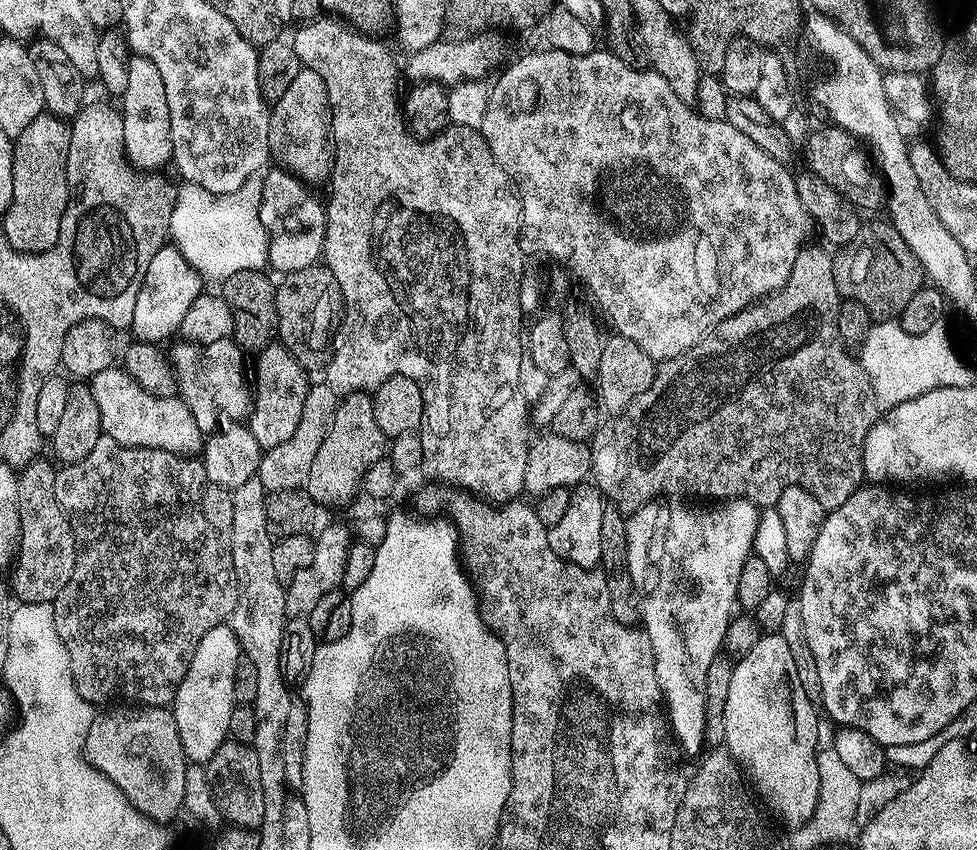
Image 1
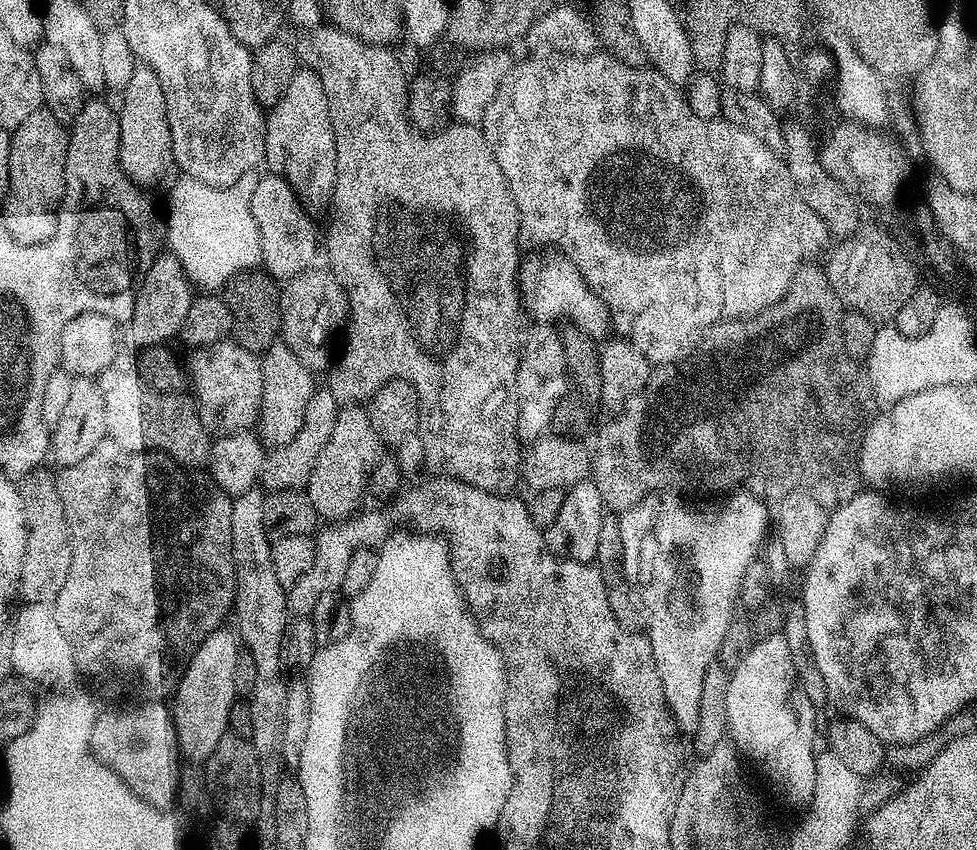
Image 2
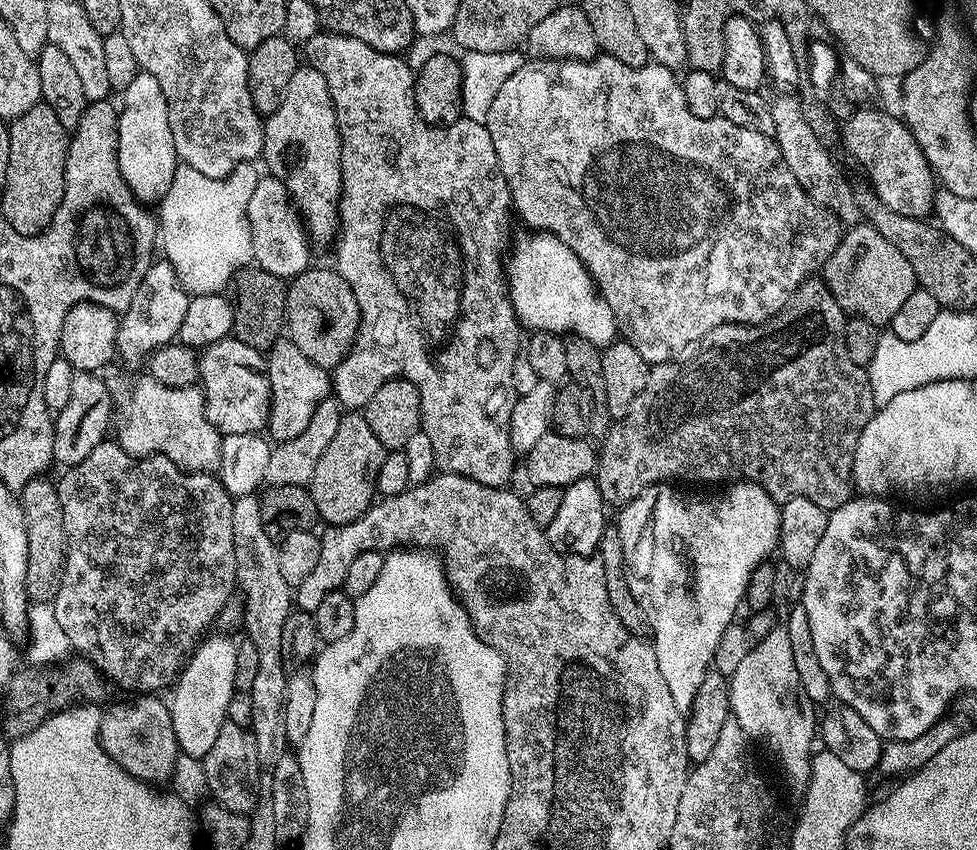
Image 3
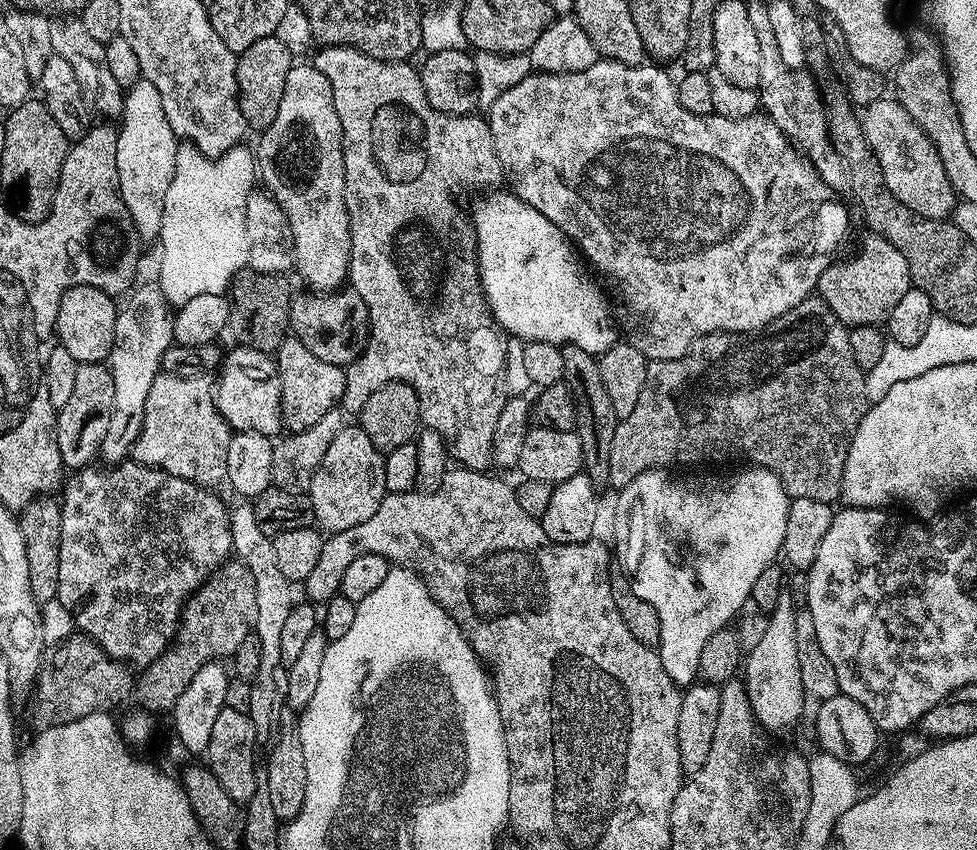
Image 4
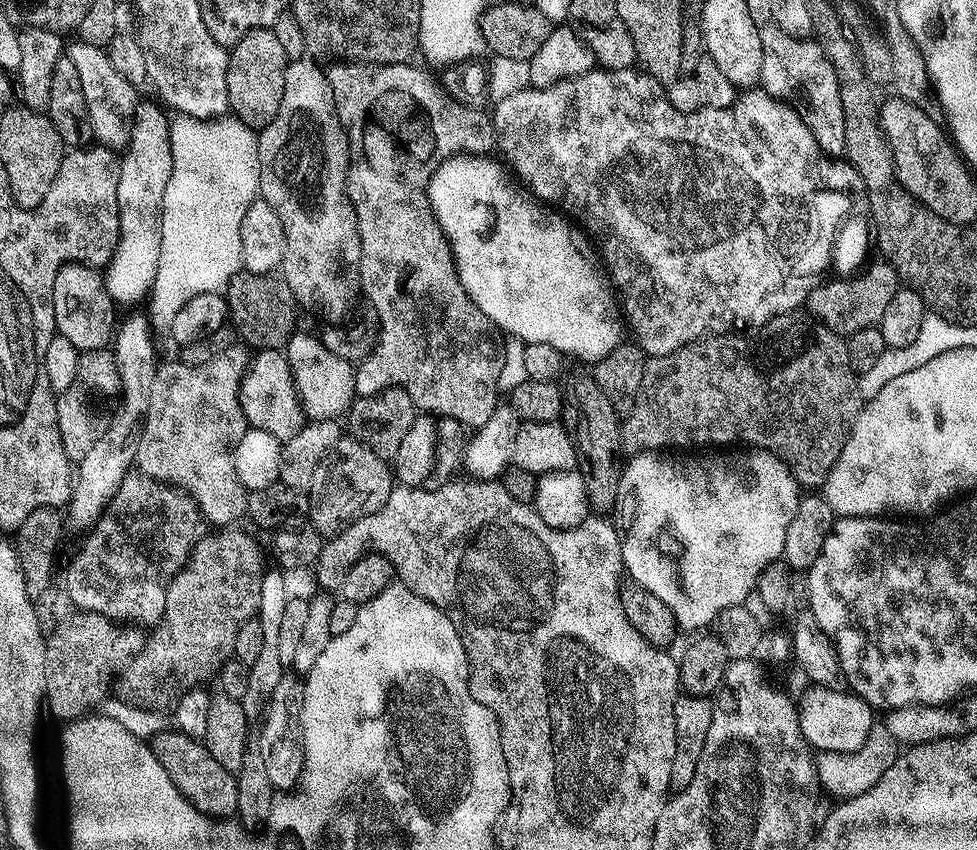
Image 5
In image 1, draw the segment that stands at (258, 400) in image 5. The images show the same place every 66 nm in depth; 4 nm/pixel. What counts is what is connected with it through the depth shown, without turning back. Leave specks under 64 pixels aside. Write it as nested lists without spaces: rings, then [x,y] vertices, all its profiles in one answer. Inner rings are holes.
[[[229,338],[222,342],[209,344],[173,343],[170,348],[172,373],[176,376],[179,399],[194,414],[194,422],[198,422],[198,430],[205,434],[216,431],[218,421],[216,412],[228,416],[229,421],[240,422],[249,415],[252,407],[250,380],[244,377],[245,353],[237,346],[235,340]]]

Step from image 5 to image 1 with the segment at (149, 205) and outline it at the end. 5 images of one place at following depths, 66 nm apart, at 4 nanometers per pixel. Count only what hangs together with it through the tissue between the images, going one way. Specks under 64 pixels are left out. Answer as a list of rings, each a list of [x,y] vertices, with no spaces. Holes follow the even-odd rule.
[[[133,55],[128,61],[122,115],[124,145],[128,150],[129,160],[142,170],[156,170],[163,167],[164,163],[167,165],[172,159],[172,139],[170,106],[166,106],[166,86],[162,84],[162,74],[158,74],[158,66],[145,56]]]

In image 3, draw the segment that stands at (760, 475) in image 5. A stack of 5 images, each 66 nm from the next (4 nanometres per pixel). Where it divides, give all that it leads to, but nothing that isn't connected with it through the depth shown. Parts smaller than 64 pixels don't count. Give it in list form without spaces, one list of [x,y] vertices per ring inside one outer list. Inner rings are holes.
[[[736,482],[731,485],[729,492],[716,490],[713,496],[691,496],[688,492],[680,492],[680,488],[673,486],[668,492],[660,492],[660,500],[656,500],[656,556],[652,556],[652,572],[648,572],[648,627],[650,629],[650,643],[656,650],[658,658],[658,670],[662,670],[662,678],[670,689],[670,695],[674,698],[674,706],[686,710],[694,700],[694,694],[698,692],[698,686],[702,686],[702,678],[713,667],[713,652],[718,646],[718,638],[727,630],[729,624],[737,619],[736,607],[741,607],[744,591],[750,582],[750,574],[759,564],[769,559],[771,552],[775,553],[780,538],[780,504],[772,499],[772,496],[761,484],[751,482]]]

